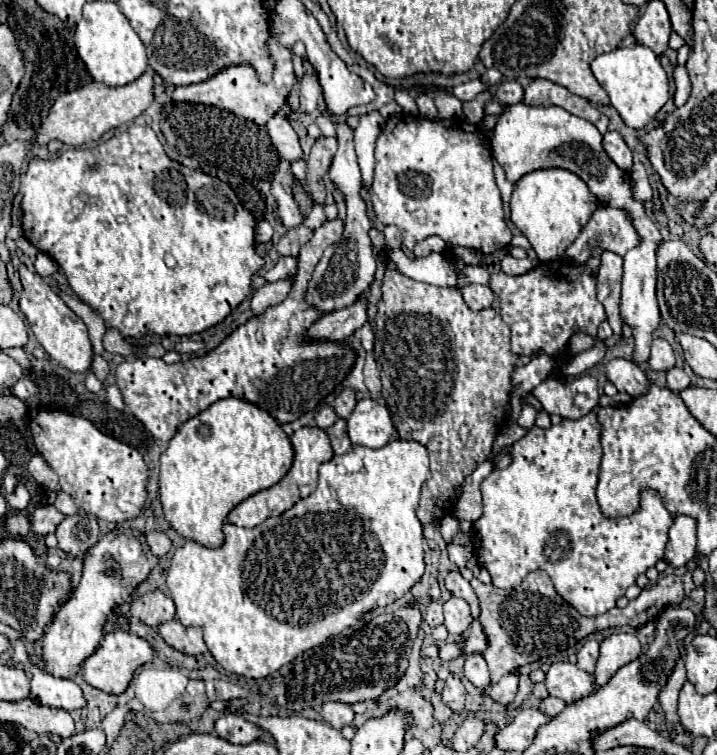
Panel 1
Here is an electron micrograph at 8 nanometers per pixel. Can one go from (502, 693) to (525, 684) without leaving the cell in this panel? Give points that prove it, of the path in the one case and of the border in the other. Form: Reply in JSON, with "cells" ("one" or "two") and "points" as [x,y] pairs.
{"cells":"two","points":[[507,706],[515,699],[519,689],[519,677],[515,673]]}

